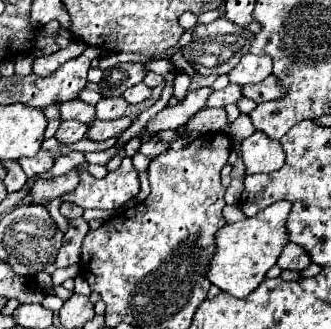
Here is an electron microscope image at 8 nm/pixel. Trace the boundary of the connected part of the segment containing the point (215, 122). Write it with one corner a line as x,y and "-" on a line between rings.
200,109
200,111
178,131
178,135
186,135
186,133
192,133
192,131
212,133
212,131
220,131
224,125
228,125
228,121
226,121
226,111
224,111
224,109

